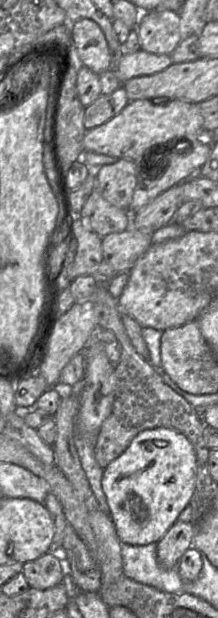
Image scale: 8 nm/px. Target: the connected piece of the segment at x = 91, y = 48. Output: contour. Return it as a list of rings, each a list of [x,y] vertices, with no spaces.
[[[88,18],[71,24],[71,36],[76,49],[76,60],[100,75],[112,68],[112,56],[100,26]]]

